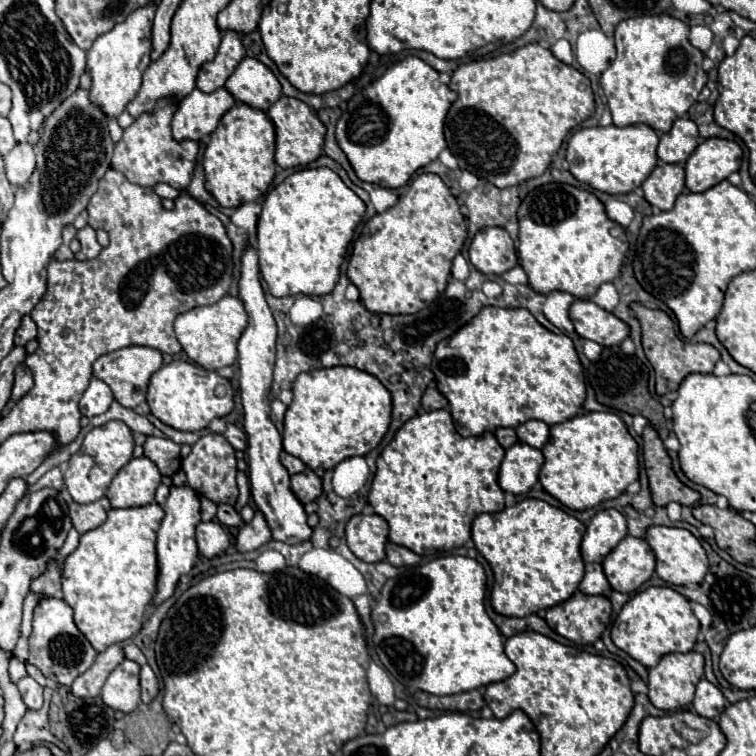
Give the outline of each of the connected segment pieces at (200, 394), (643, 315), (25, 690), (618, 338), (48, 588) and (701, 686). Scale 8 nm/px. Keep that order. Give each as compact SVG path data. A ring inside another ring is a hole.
M176 360L176 362L170 362L170 364L162 366L158 372L152 374L150 384L148 384L146 402L150 406L150 412L160 422L164 422L164 424L168 424L176 430L196 432L196 430L206 428L210 420L226 416L234 406L232 396L234 396L234 392L232 392L230 382L226 378L218 376L216 372L204 370L202 366L196 366L192 362ZM218 386L226 388L224 396L216 394Z
M632 302L630 308L634 310L634 314L642 326L642 348L656 374L656 394L662 396L666 392L674 392L680 386L680 382L692 372L710 374L714 370L714 364L720 360L720 352L714 346L682 342L674 332L674 324L672 324L670 316L662 310L644 308L638 302Z
M30 676L22 678L22 680L18 682L18 690L20 690L20 694L22 694L22 700L24 700L26 708L30 708L30 710L40 710L40 708L42 708L42 704L44 704L42 686L40 686L36 680L32 680Z
M574 300L570 306L570 320L582 338L600 346L620 344L628 336L628 326L622 320L590 300Z
M54 560L46 566L46 572L42 576L38 576L38 580L34 580L32 590L42 592L44 596L58 596L60 594L60 570Z
M702 678L696 686L696 694L692 700L694 710L704 716L704 718L716 718L722 714L722 710L726 708L726 698L722 696L722 692L710 684L706 678Z

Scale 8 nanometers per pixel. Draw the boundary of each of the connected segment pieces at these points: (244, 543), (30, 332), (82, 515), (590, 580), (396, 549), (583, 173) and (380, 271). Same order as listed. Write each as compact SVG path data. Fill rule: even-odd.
M256 512L254 520L248 524L242 524L238 528L238 536L236 536L236 550L238 552L248 552L248 550L256 550L262 544L270 542L270 528L264 522L264 516L260 512Z
M24 316L22 318L22 324L20 328L16 330L16 336L14 336L14 346L26 346L30 340L36 338L36 324L32 322L30 316Z
M100 498L90 504L72 502L70 504L70 518L72 518L72 524L78 530L78 534L84 534L84 532L100 526L106 520L106 514L110 508L112 506L110 506L108 498Z
M586 564L586 574L580 582L582 594L606 594L610 592L610 584L602 572L602 564Z
M388 542L386 544L386 560L392 566L414 566L414 564L420 562L420 556L414 554L412 550L408 550L408 548L402 548L398 544Z
M634 124L624 128L594 126L582 128L570 136L566 146L566 160L570 164L570 174L578 182L616 196L636 190L650 176L650 172L658 162L656 146L658 134L646 124Z
M420 174L410 182L408 190L400 196L396 206L376 214L364 224L360 236L352 244L352 256L346 274L350 282L360 290L360 302L370 312L416 314L444 292L452 268L452 258L460 252L464 238L466 220L460 214L460 206L450 194L448 186L436 174Z

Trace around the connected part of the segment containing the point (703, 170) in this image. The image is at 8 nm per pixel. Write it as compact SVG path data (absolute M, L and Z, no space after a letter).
M708 138L686 162L686 188L690 192L706 192L714 184L726 180L740 168L742 148L732 140Z

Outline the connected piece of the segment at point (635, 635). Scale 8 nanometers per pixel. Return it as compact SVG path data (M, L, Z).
M658 586L638 592L624 604L612 624L612 642L634 660L650 668L658 664L664 654L690 652L696 644L698 632L700 622L690 610L690 602L670 586Z

